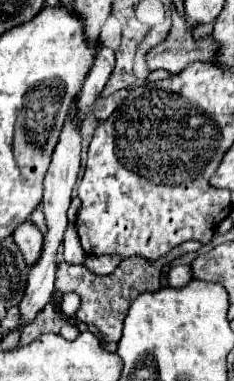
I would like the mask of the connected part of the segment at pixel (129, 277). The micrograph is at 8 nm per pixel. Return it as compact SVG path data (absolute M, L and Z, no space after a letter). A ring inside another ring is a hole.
M188 241L178 245L168 257L160 257L158 261L146 261L142 257L128 257L124 259L118 269L110 275L96 275L92 271L88 271L82 263L80 265L70 265L70 263L60 263L58 271L56 271L56 289L60 293L70 293L76 291L82 297L82 305L76 313L76 319L86 323L86 325L94 325L98 327L98 331L102 333L102 337L108 337L108 343L118 343L120 335L122 335L122 325L124 325L124 317L130 309L130 303L142 295L142 293L154 293L160 289L160 273L162 267L172 259L172 257L180 257L186 255L190 251L198 251L202 245L196 241Z

